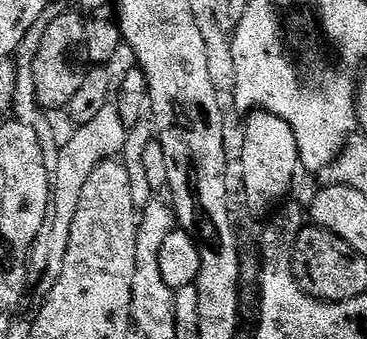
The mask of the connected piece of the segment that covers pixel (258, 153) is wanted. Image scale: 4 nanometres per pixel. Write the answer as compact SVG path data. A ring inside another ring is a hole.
M258 110L247 119L242 131L242 187L246 190L247 209L266 217L287 198L294 174L300 171L298 146L292 129L280 117Z

